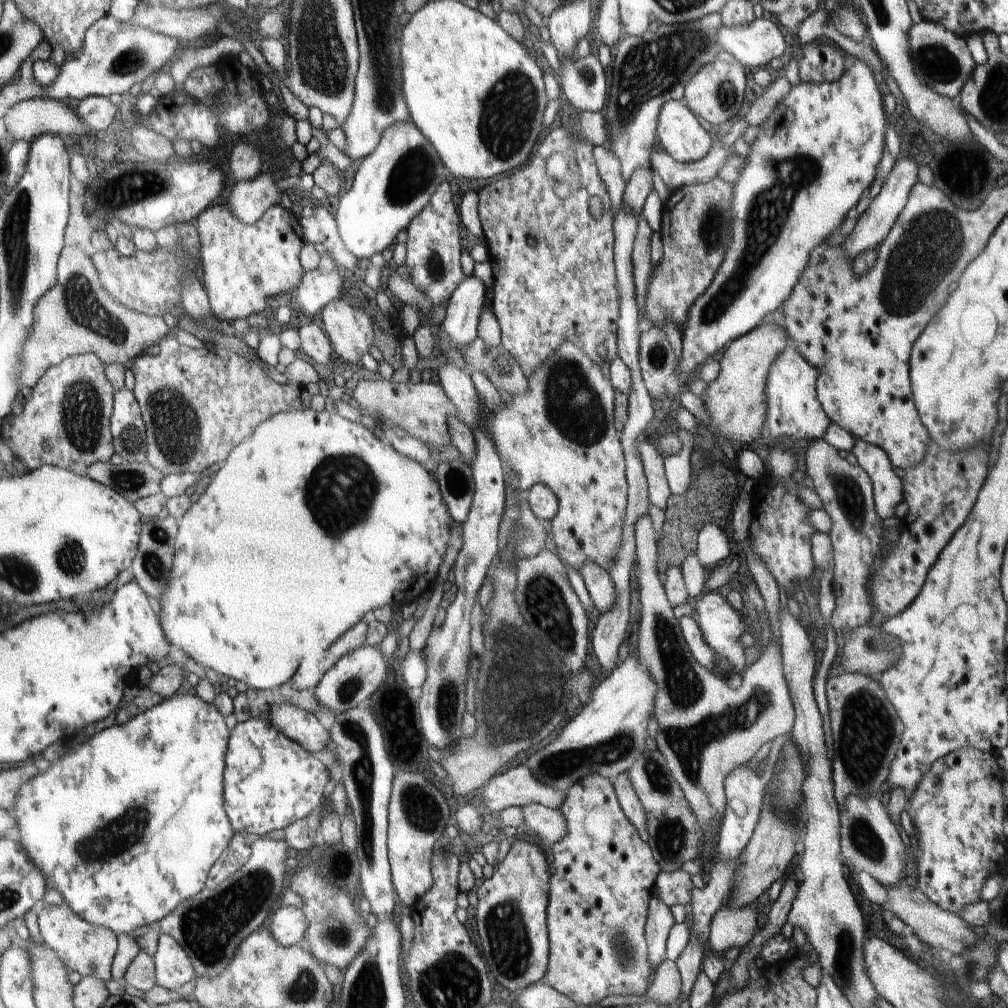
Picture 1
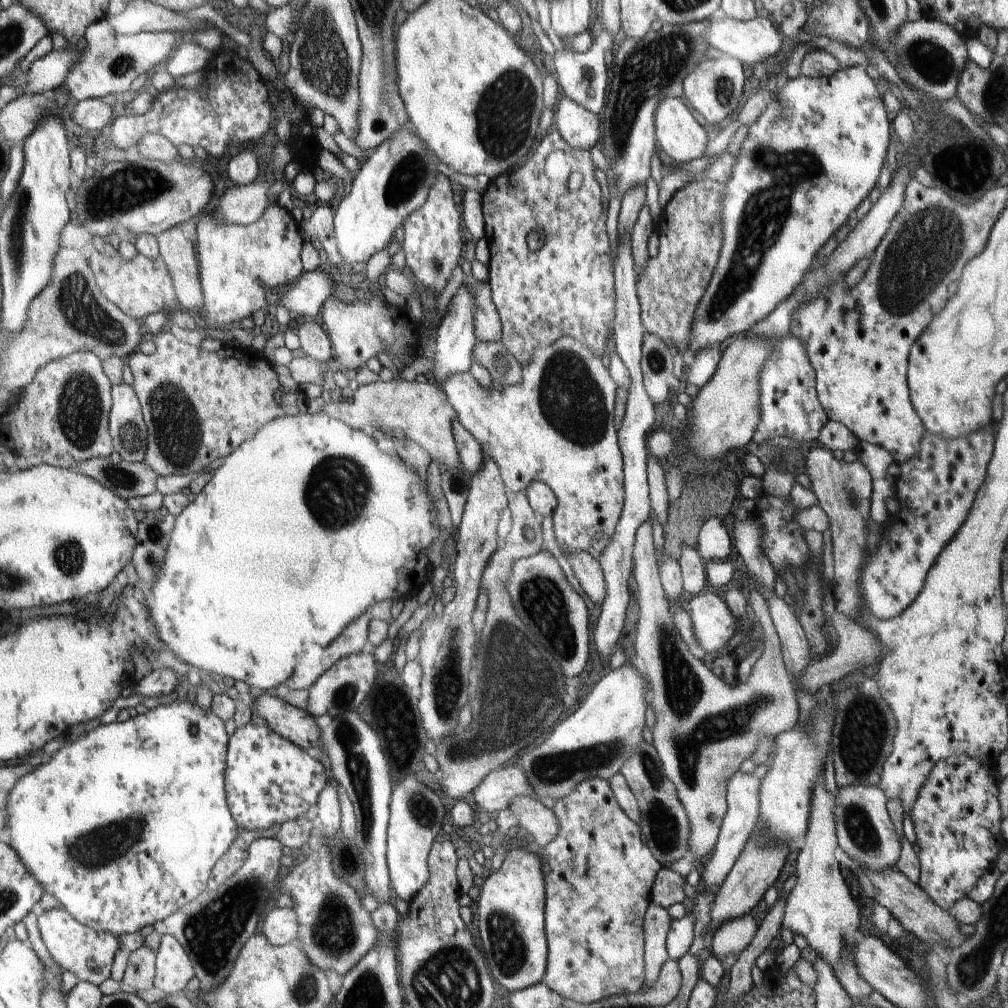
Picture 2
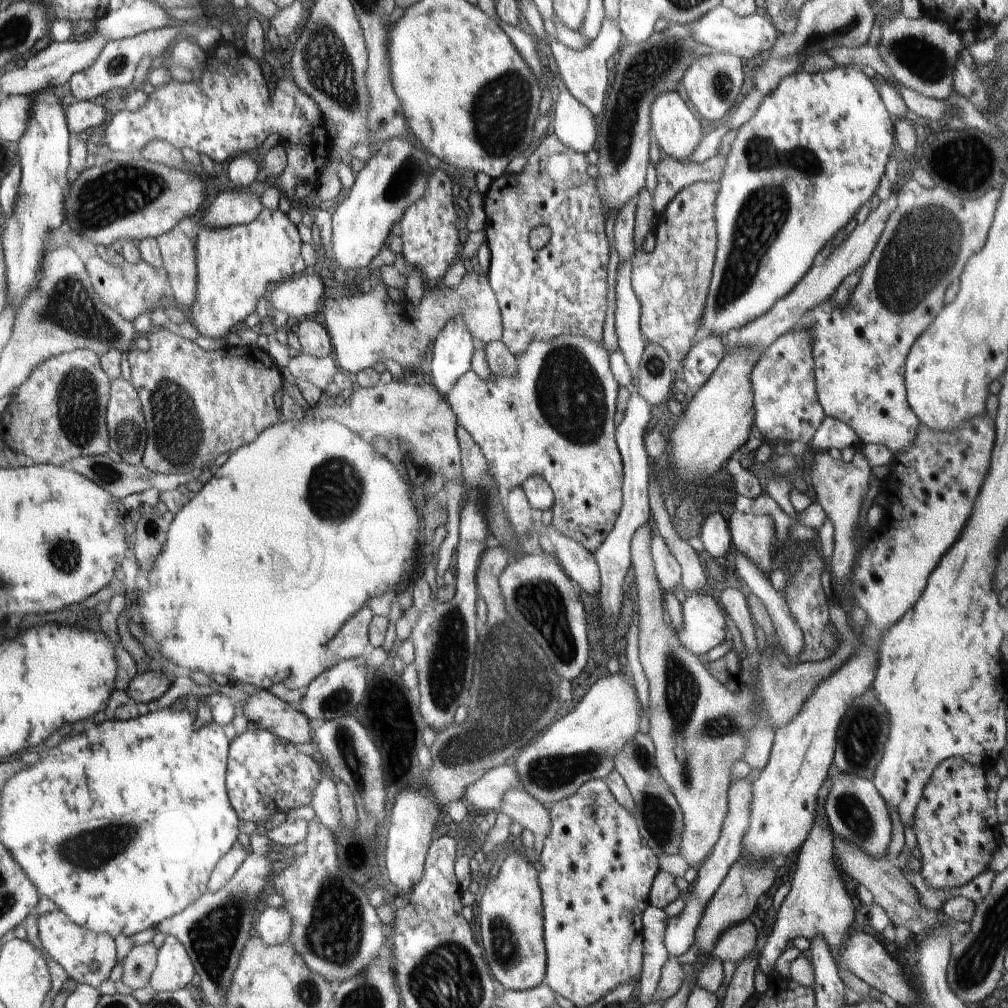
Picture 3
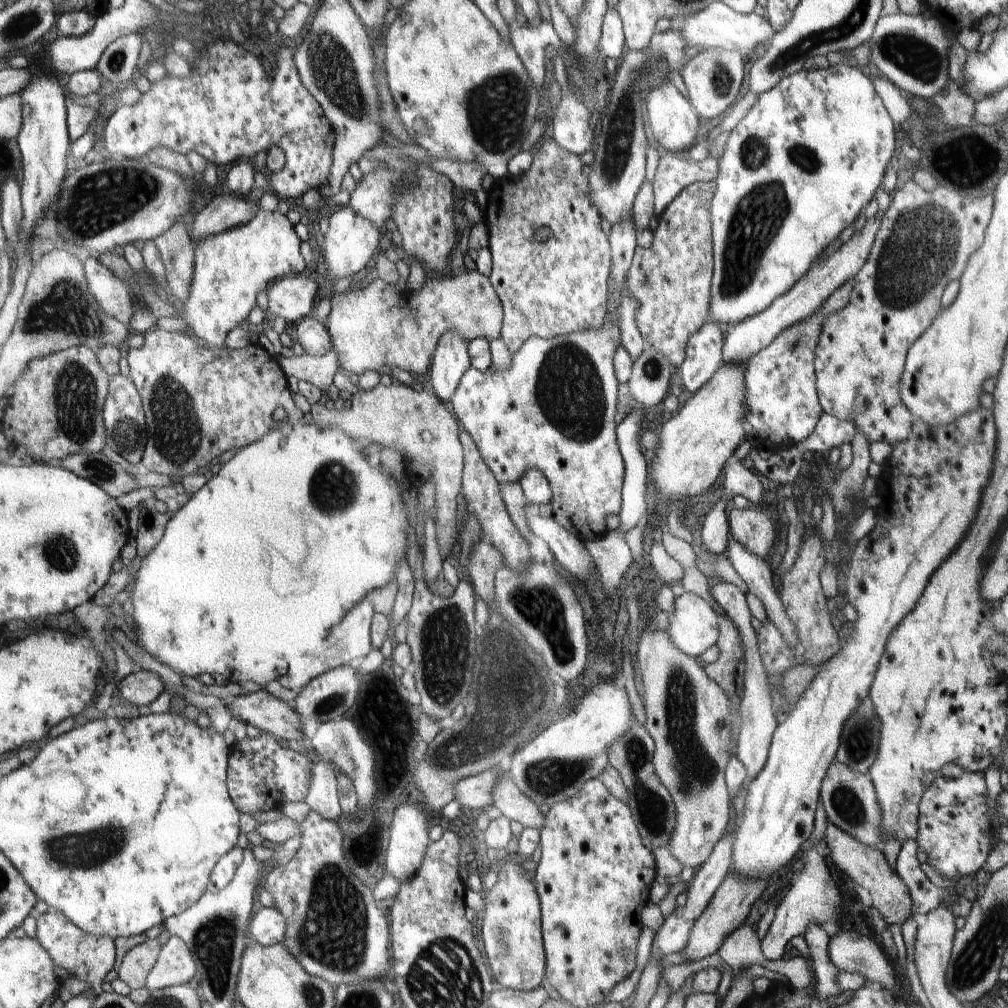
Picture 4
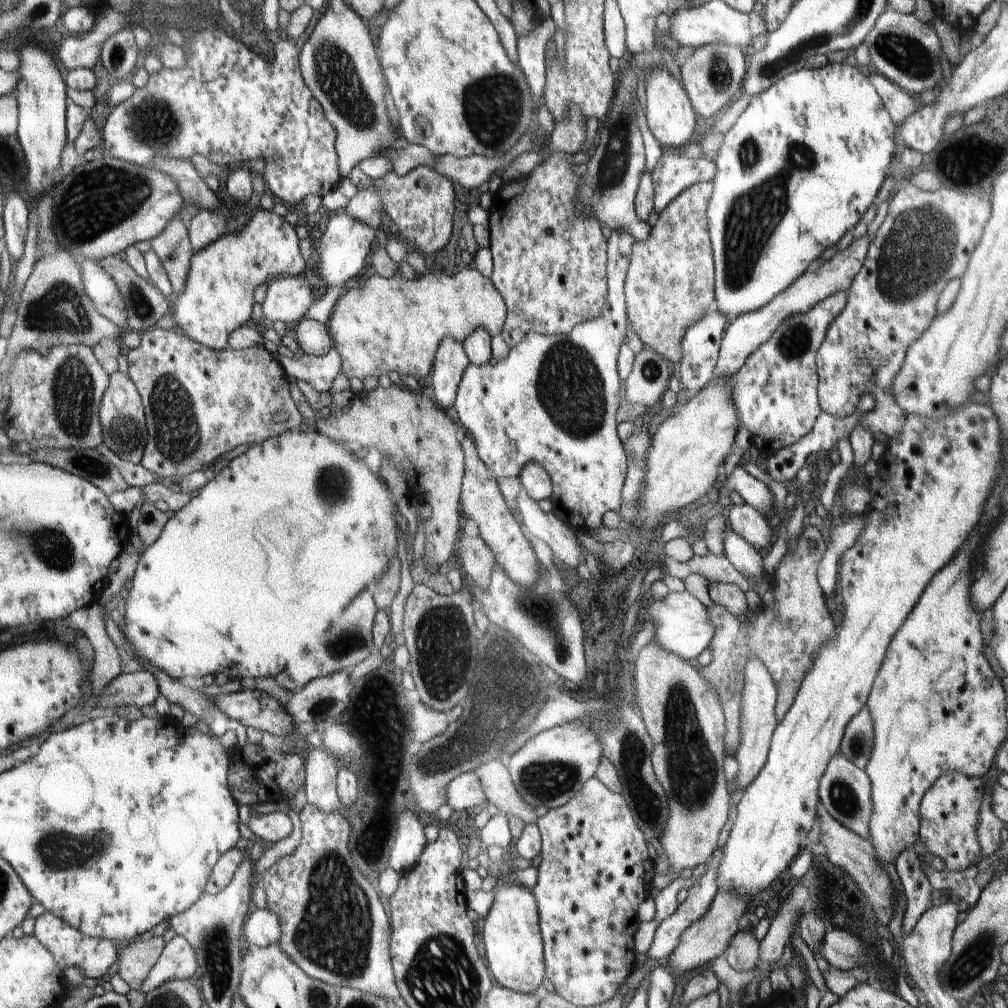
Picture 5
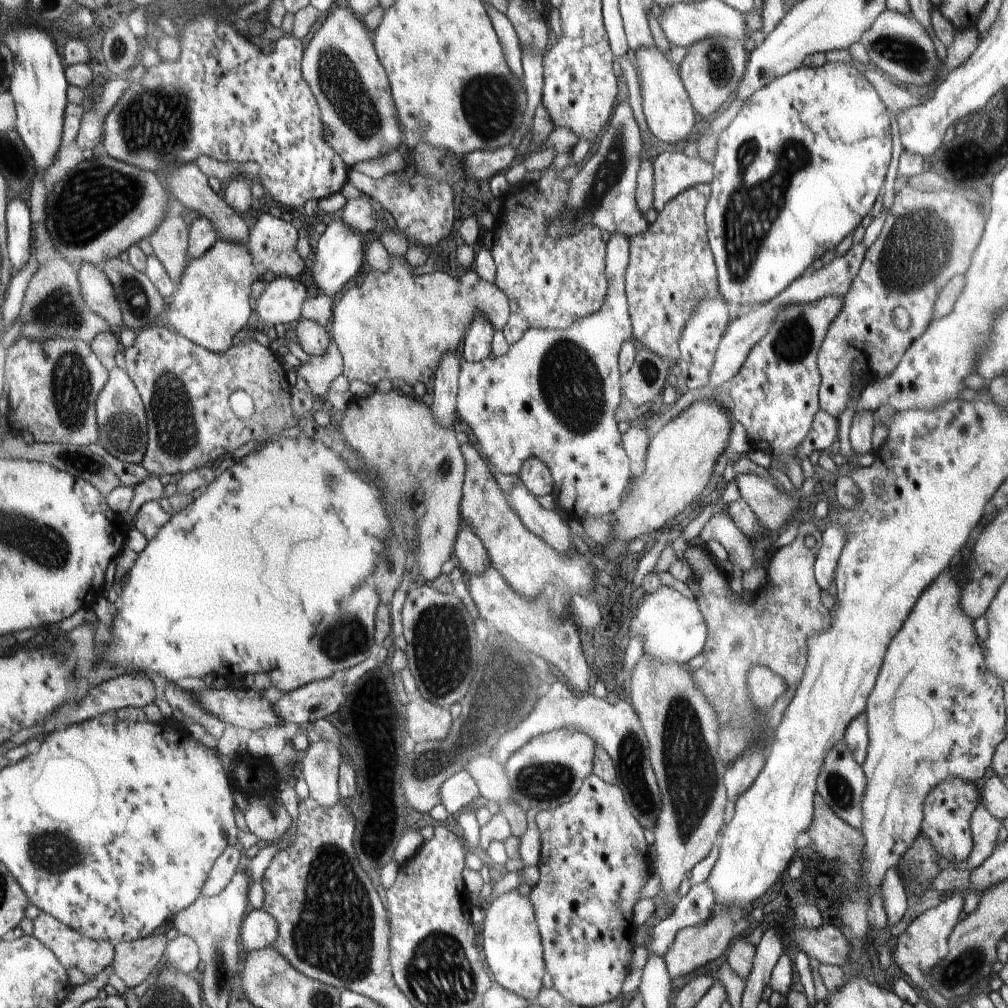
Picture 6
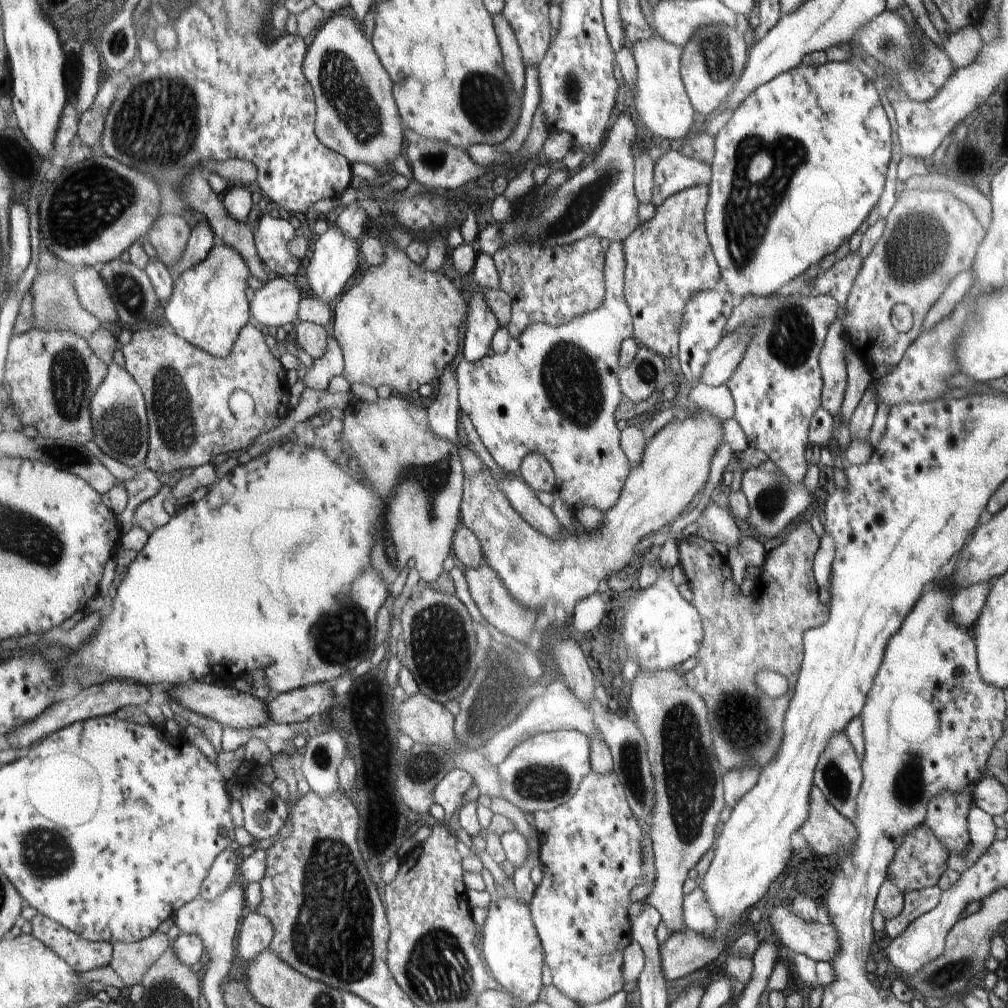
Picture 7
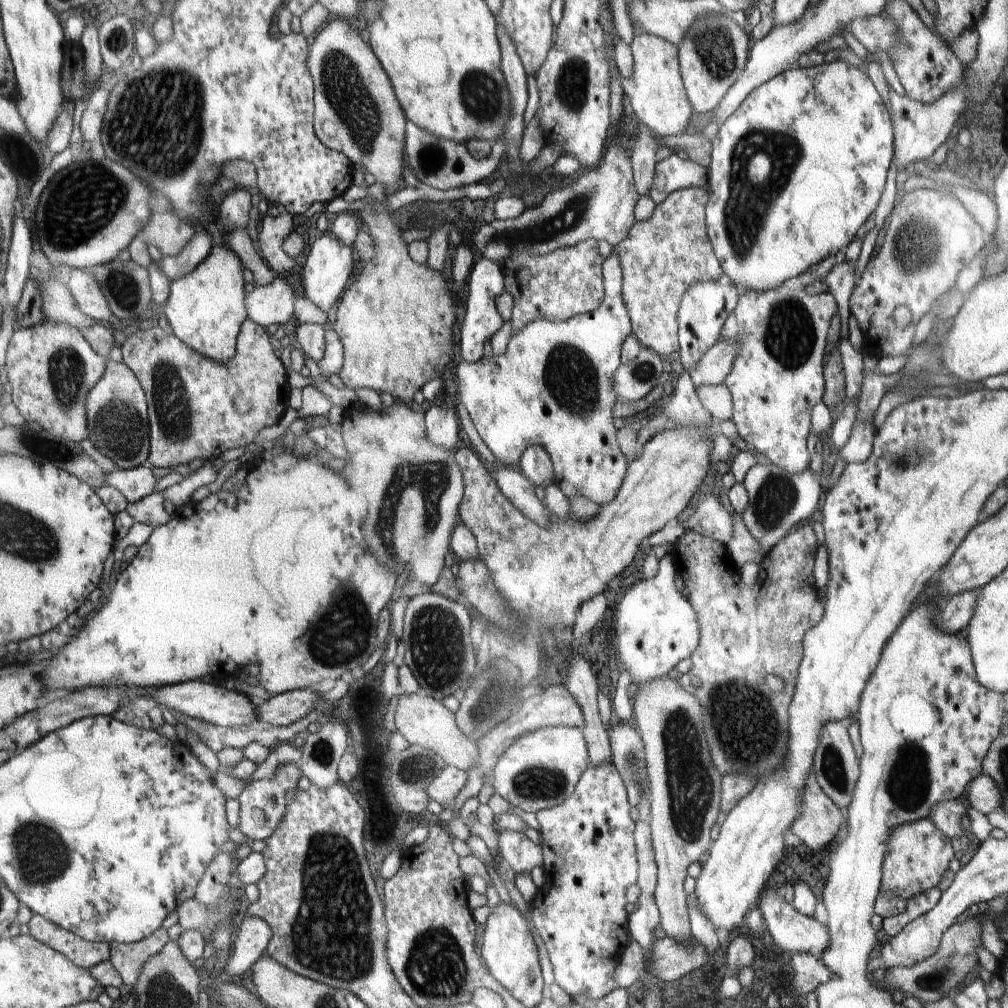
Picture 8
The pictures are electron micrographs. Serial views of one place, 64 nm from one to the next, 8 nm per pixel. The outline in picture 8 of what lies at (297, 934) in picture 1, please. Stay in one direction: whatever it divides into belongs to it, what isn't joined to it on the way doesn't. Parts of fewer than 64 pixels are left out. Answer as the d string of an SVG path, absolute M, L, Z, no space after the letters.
M245 917L238 928L238 936L232 943L231 956L228 958L224 975L240 976L265 955L272 932L270 926L257 917Z

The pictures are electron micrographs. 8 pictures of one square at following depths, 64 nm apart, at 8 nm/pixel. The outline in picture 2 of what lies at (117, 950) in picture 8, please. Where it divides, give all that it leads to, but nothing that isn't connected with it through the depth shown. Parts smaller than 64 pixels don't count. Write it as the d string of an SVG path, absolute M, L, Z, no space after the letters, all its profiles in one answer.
M148 946L134 950L134 953L130 954L122 982L136 991L153 988L155 960L156 952L150 950Z

